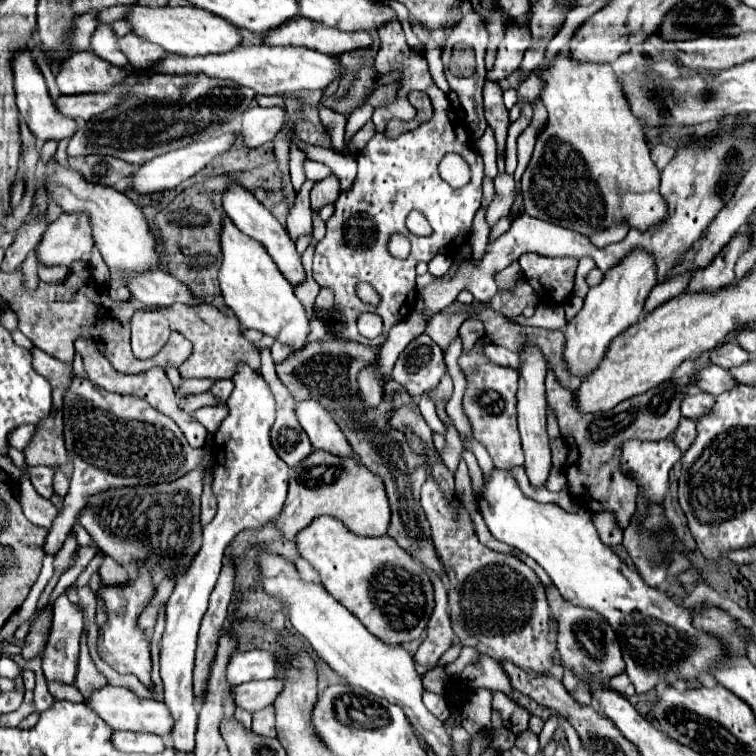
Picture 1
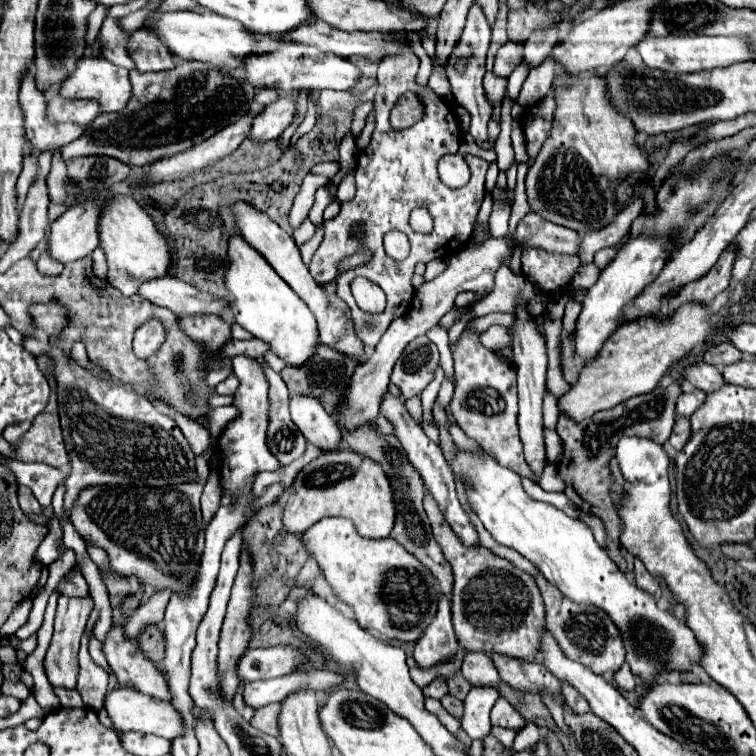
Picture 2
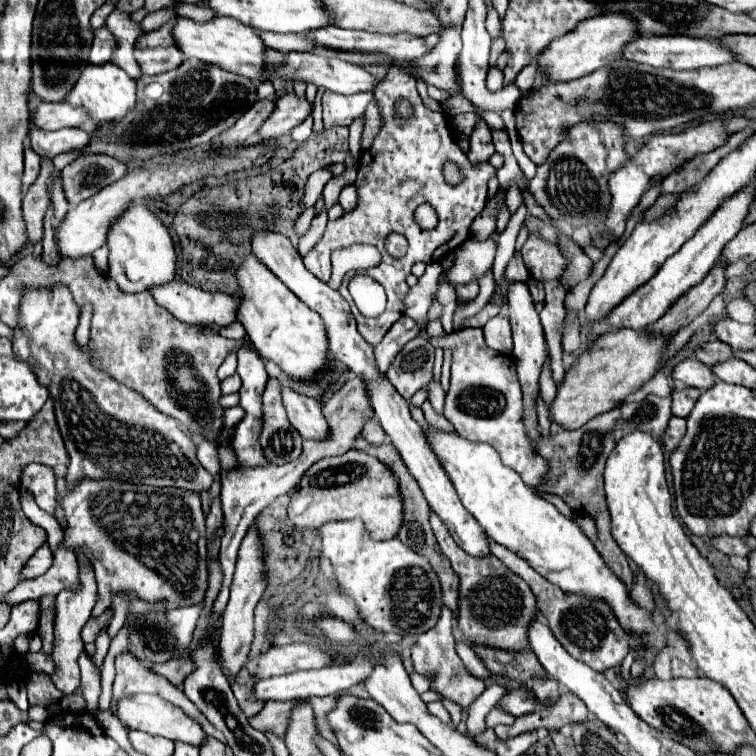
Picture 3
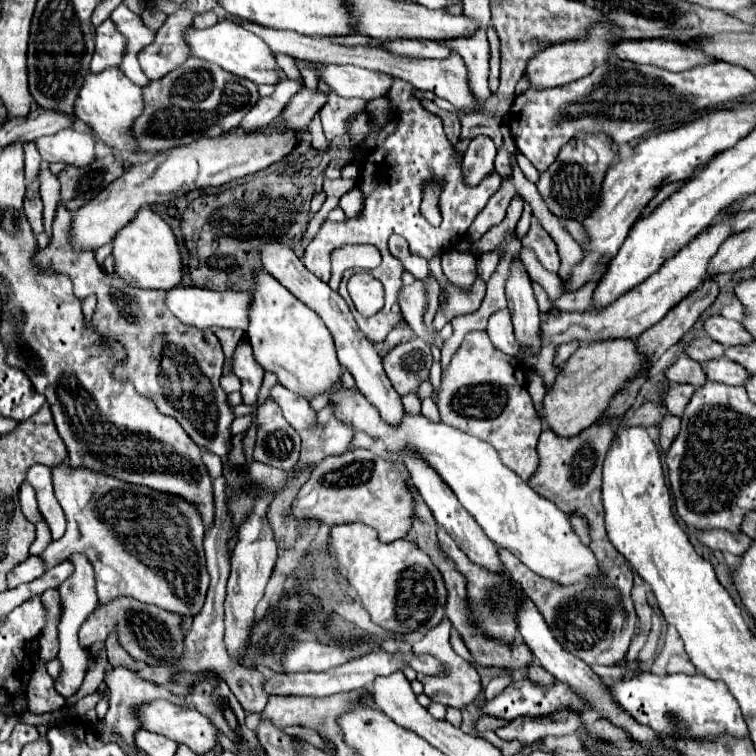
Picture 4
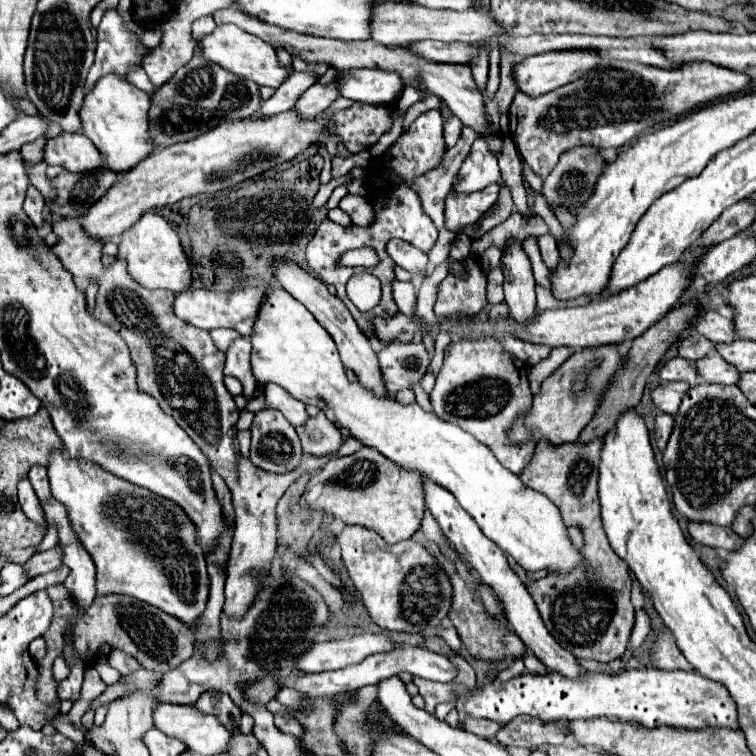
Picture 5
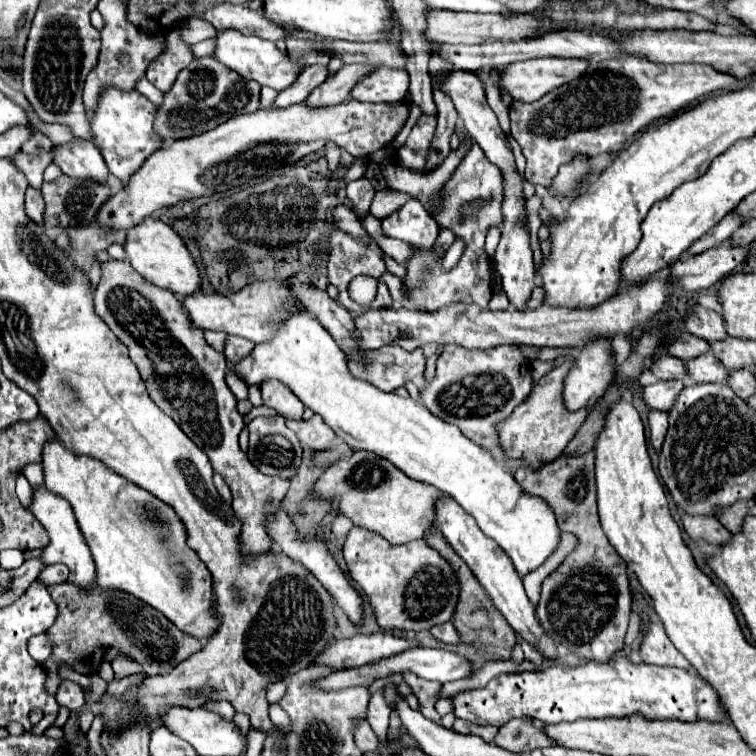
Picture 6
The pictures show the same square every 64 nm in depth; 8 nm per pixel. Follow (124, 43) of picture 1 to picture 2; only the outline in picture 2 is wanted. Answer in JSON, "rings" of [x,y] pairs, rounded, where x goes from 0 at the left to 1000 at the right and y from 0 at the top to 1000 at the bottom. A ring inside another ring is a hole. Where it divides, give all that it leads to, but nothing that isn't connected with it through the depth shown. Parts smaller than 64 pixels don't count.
{"rings":[[[190,37],[172,45],[169,71],[185,95],[212,95],[230,90],[230,74]]]}

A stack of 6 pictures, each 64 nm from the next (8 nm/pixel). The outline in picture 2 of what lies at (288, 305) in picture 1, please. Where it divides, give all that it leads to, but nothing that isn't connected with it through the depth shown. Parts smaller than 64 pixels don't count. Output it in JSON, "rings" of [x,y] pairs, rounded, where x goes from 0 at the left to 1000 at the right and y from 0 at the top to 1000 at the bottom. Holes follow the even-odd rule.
{"rings":[[[307,310],[302,317],[302,357],[296,360],[296,376],[307,392],[304,410],[310,423],[333,439],[339,447],[357,455],[378,481],[397,484],[402,481],[421,455],[421,431],[410,407],[376,376],[376,370],[365,362],[365,357],[328,323],[317,310]]]}

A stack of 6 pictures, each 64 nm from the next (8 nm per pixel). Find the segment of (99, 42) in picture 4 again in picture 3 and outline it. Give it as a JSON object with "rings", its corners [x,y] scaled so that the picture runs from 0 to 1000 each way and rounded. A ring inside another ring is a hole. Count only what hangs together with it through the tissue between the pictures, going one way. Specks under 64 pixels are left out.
{"rings":[[[135,34],[135,37],[124,45],[122,69],[119,69],[119,82],[122,82],[122,85],[138,85],[138,79],[146,82],[146,77],[148,77],[148,63],[151,63],[148,45]]]}

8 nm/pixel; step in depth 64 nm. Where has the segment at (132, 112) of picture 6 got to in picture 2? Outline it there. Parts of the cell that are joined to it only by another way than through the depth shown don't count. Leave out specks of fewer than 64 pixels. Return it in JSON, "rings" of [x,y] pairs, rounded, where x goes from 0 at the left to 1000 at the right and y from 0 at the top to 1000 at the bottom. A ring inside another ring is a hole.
{"rings":[[[108,74],[101,82],[101,93],[87,106],[82,106],[79,124],[85,130],[122,130],[122,132],[132,135],[135,148],[156,148],[159,143],[164,143],[164,138],[175,127],[169,93],[153,87],[132,74]]]}

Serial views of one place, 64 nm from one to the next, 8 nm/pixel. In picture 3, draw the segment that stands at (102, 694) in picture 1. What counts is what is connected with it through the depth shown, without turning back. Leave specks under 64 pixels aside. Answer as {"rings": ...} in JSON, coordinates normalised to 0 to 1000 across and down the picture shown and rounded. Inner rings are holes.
{"rings":[[[177,918],[177,921],[164,921],[153,931],[153,950],[169,963],[169,966],[188,966],[196,971],[209,971],[222,979],[241,979],[241,981],[254,981],[254,984],[267,984],[270,979],[270,966],[262,955],[257,955],[251,947],[246,947],[235,934],[214,926],[212,921],[201,918]]]}

